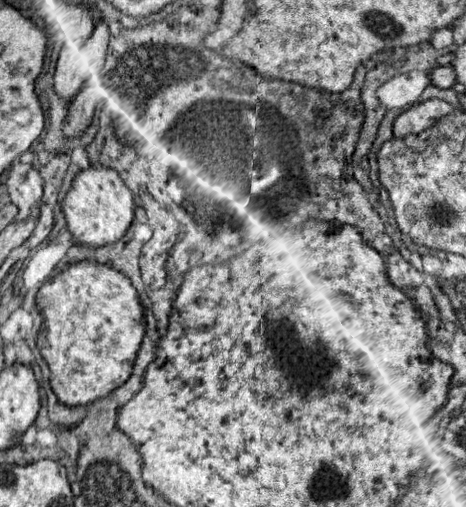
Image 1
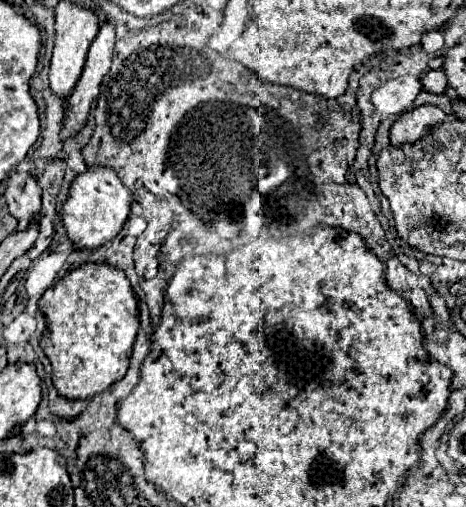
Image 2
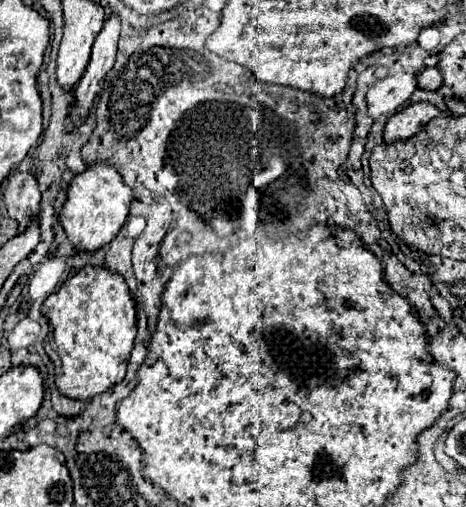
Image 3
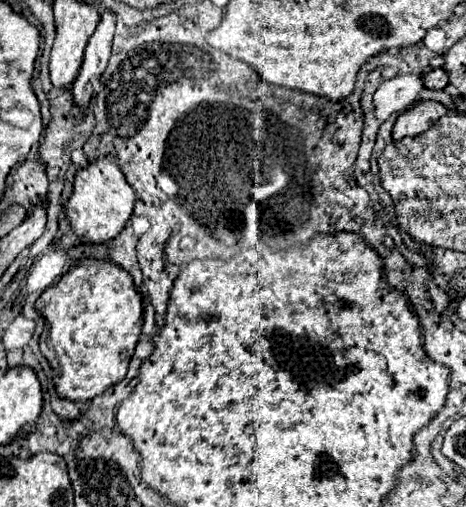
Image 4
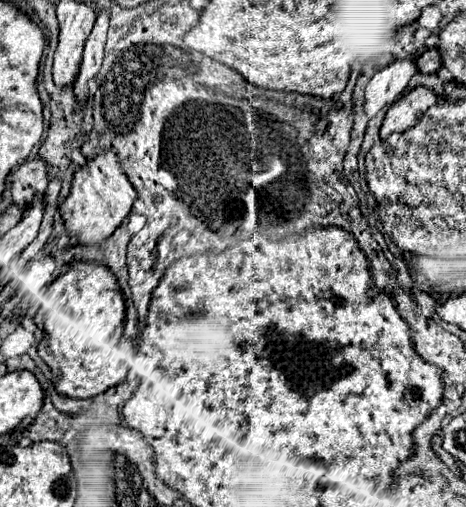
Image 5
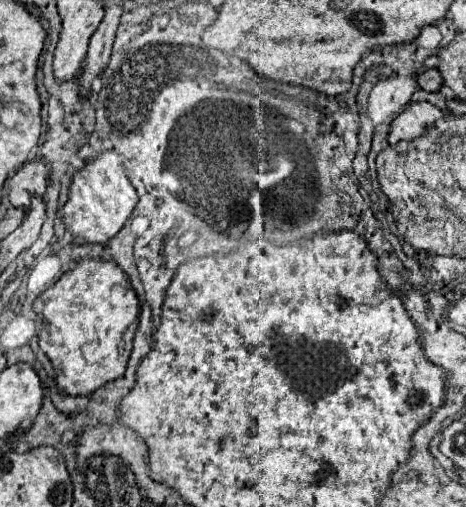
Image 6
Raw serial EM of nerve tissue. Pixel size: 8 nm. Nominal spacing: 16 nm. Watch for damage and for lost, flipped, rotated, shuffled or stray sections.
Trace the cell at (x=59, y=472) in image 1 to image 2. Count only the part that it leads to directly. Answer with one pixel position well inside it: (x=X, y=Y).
(x=18, y=496)

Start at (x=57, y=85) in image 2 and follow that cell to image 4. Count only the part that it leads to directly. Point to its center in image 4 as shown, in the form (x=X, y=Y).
(x=75, y=23)

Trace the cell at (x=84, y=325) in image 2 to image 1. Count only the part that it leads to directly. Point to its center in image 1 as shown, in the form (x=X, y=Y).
(x=92, y=318)

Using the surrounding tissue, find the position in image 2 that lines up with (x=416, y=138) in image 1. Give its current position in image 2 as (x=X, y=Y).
(x=413, y=147)

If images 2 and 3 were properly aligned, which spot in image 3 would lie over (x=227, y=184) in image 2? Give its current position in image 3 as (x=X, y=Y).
(x=224, y=180)

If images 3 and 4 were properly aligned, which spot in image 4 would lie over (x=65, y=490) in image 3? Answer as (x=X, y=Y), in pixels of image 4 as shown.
(x=66, y=498)

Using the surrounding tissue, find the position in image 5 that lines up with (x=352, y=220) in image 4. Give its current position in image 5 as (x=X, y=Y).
(x=342, y=216)

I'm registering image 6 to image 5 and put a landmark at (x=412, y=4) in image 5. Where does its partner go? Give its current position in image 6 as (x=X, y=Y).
(x=413, y=23)

